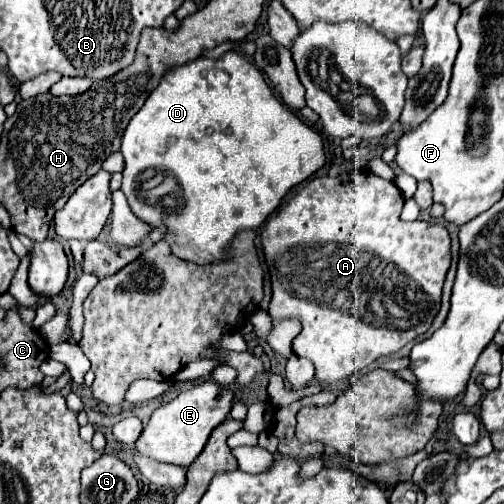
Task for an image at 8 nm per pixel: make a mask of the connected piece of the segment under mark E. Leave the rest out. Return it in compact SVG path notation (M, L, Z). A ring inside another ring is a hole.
M205 379L199 385L191 387L189 391L179 393L169 403L161 405L145 425L141 437L135 443L135 451L151 457L161 463L171 463L179 467L189 467L197 455L203 451L211 431L221 425L231 411L235 391L219 385L213 379Z

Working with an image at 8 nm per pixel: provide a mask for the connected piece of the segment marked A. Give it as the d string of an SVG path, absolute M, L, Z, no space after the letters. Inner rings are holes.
M371 171L317 177L279 207L261 231L273 287L269 315L273 319L297 317L301 321L303 329L299 341L293 341L293 353L309 359L315 365L317 381L325 381L325 385L347 379L357 369L397 353L409 341L423 335L439 311L441 287L451 265L449 233L439 223L401 221L401 207L403 197L399 189Z

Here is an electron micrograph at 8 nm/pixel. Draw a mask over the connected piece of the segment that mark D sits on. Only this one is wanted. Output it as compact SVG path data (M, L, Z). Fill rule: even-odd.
M227 51L219 59L199 57L195 61L189 61L185 65L181 65L181 67L169 69L161 77L161 83L157 85L157 89L153 89L153 93L147 97L145 105L129 121L129 125L125 129L125 135L123 135L121 153L125 157L125 171L123 171L121 191L125 193L131 211L139 219L149 221L149 225L159 227L167 235L179 235L179 241L169 241L173 253L177 257L185 259L185 261L193 261L193 263L199 263L199 265L219 261L223 257L223 253L227 251L229 241L235 237L237 231L241 231L241 229L259 229L263 225L263 221L279 207L281 199L289 193L289 189L299 185L301 181L309 179L325 163L321 137L309 125L305 125L293 111L289 111L281 101L275 99L275 95L271 93L269 85L263 79L261 71L245 55L241 55L237 51Z

